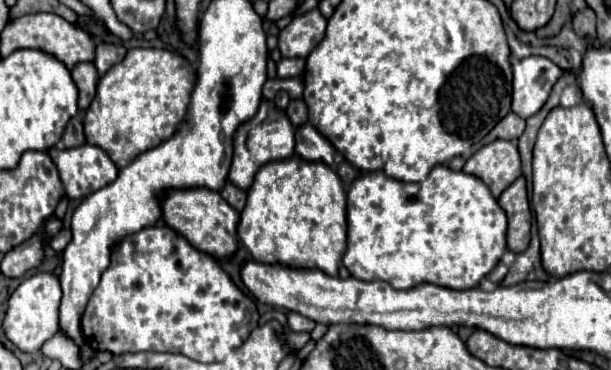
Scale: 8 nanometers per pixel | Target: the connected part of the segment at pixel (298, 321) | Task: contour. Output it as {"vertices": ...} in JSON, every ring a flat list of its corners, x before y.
{"vertices":[[289,312,287,320,289,320,289,328,293,324,293,332,305,332,305,330,311,332,315,328,315,322,313,320,309,320,309,318,305,318,305,316,297,314,297,312]]}

